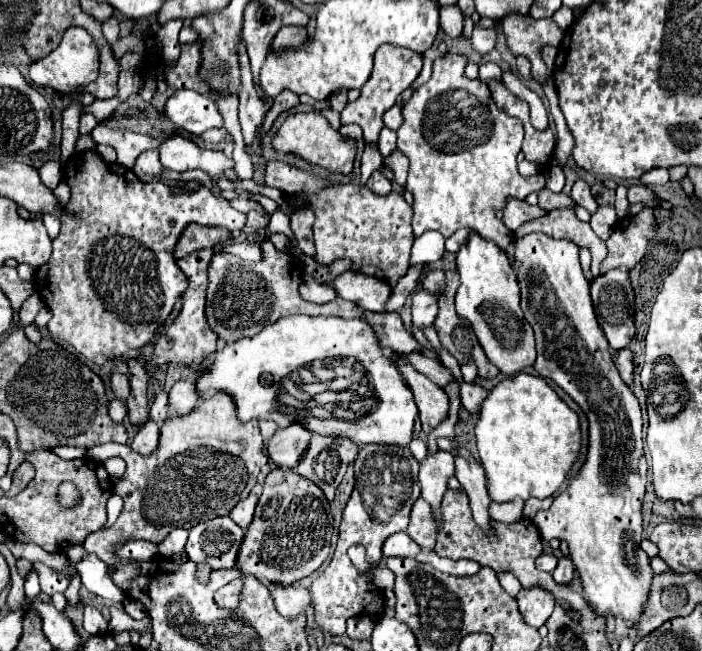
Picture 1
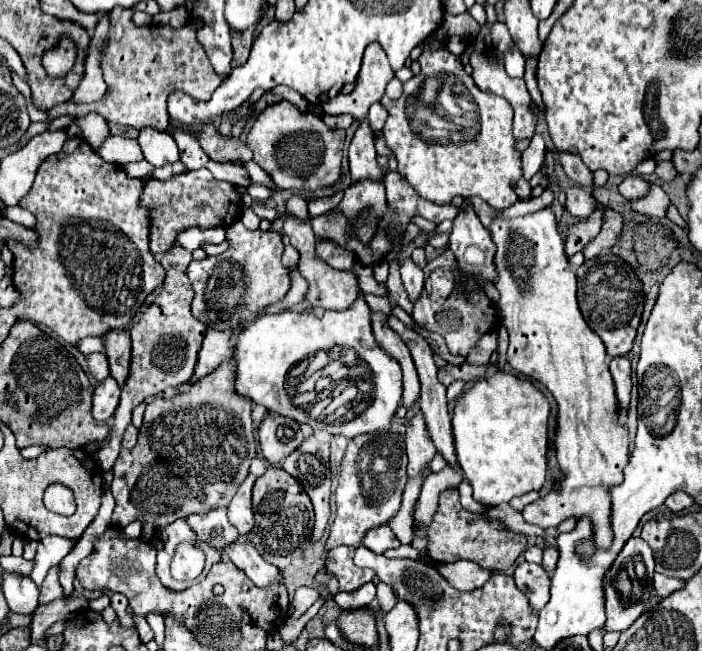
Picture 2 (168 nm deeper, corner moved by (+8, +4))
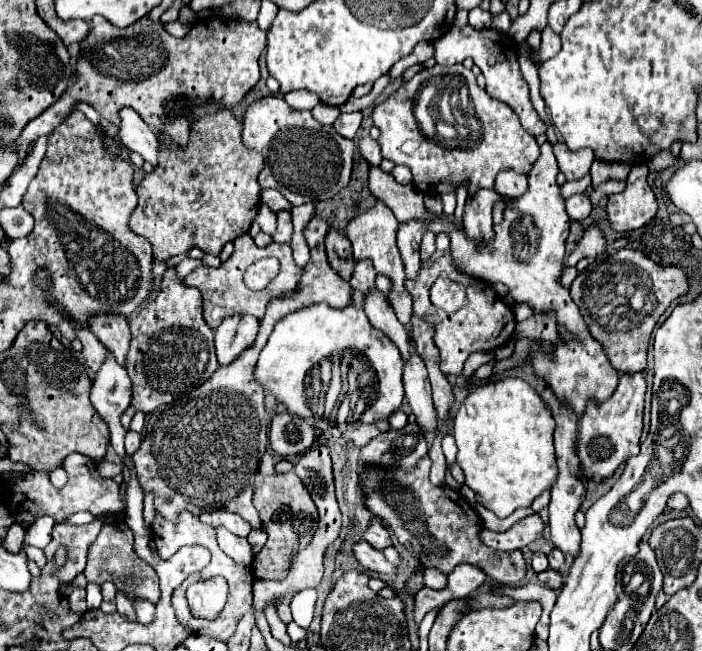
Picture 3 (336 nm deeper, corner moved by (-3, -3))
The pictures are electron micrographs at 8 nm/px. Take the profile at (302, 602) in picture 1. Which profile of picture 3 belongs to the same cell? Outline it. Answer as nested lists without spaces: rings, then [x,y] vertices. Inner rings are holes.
[[[219,527],[217,529],[217,541],[219,541],[219,547],[235,561],[235,563],[241,563],[245,567],[251,567],[255,563],[255,553],[253,553],[253,547],[249,545],[249,541],[245,537],[237,537],[233,533],[229,533],[227,529]]]

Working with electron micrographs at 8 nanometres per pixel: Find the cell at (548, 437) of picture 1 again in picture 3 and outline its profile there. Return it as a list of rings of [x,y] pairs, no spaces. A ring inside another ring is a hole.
[[[503,377],[499,381],[477,387],[461,403],[453,419],[453,437],[457,441],[457,465],[465,473],[465,483],[477,493],[481,503],[493,511],[497,517],[507,517],[519,507],[529,507],[535,497],[543,491],[549,491],[557,479],[555,449],[553,449],[553,427],[555,421],[535,393],[535,389],[517,377]]]

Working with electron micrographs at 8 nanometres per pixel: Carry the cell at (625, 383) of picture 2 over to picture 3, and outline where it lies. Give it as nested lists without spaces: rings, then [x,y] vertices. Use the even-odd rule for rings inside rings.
[[[643,373],[621,375],[619,387],[613,397],[605,403],[589,405],[585,415],[579,419],[577,455],[581,459],[583,473],[587,477],[611,477],[613,471],[625,463],[631,455],[639,453],[639,437],[643,429],[643,399],[645,399],[645,377]]]

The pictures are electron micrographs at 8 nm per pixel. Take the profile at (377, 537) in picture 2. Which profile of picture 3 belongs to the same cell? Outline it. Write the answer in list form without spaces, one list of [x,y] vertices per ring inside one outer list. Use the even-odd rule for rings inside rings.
[[[373,521],[373,523],[371,523],[371,527],[369,527],[367,533],[363,535],[363,539],[365,539],[369,545],[373,545],[377,551],[383,551],[383,549],[387,549],[387,547],[393,545],[391,535],[387,533],[387,529],[385,529],[379,521]]]

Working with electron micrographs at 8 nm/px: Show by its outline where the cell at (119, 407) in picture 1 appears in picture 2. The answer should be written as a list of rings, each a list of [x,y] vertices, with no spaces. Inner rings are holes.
[[[112,376],[98,382],[94,386],[94,394],[92,394],[92,416],[94,416],[94,420],[106,422],[114,414],[118,400],[120,400],[120,386]]]

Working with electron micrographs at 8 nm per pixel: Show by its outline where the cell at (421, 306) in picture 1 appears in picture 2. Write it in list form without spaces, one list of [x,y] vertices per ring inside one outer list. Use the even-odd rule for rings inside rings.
[[[406,258],[400,264],[400,274],[402,274],[402,282],[404,282],[406,292],[408,292],[410,300],[414,302],[416,296],[420,296],[424,290],[424,272],[410,258]]]

